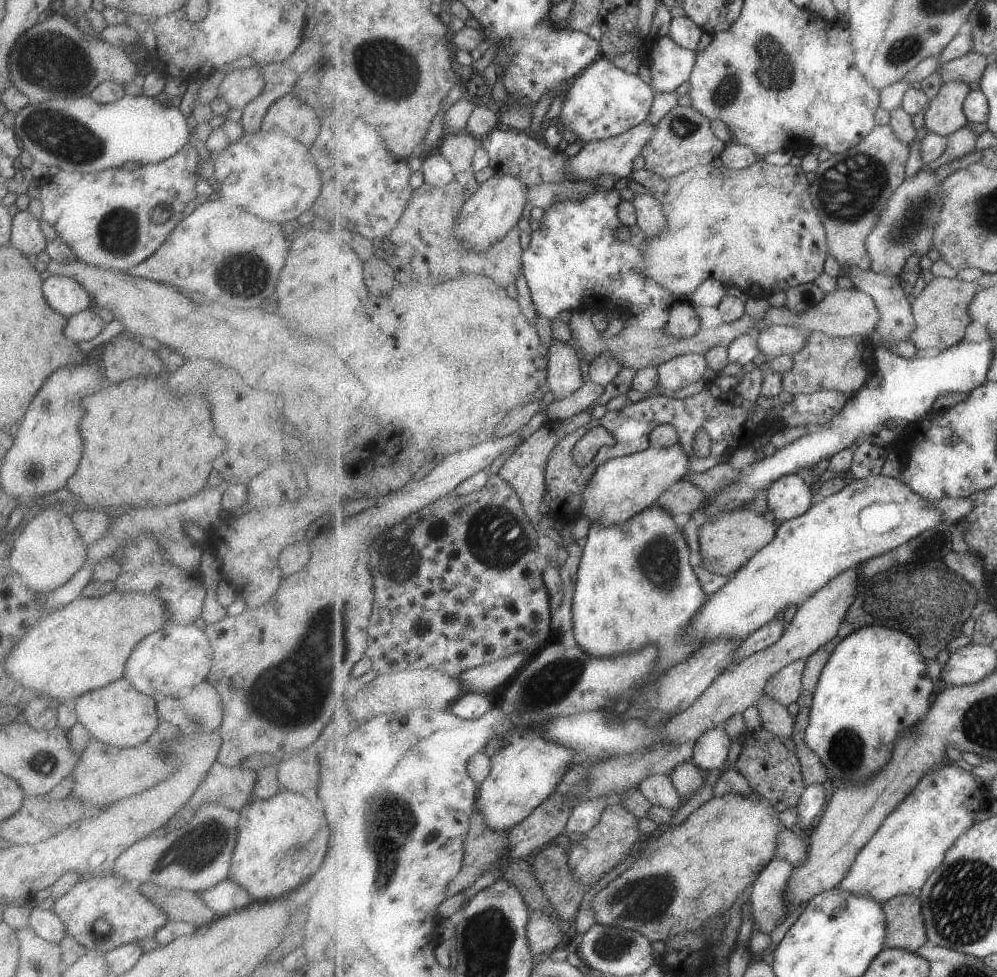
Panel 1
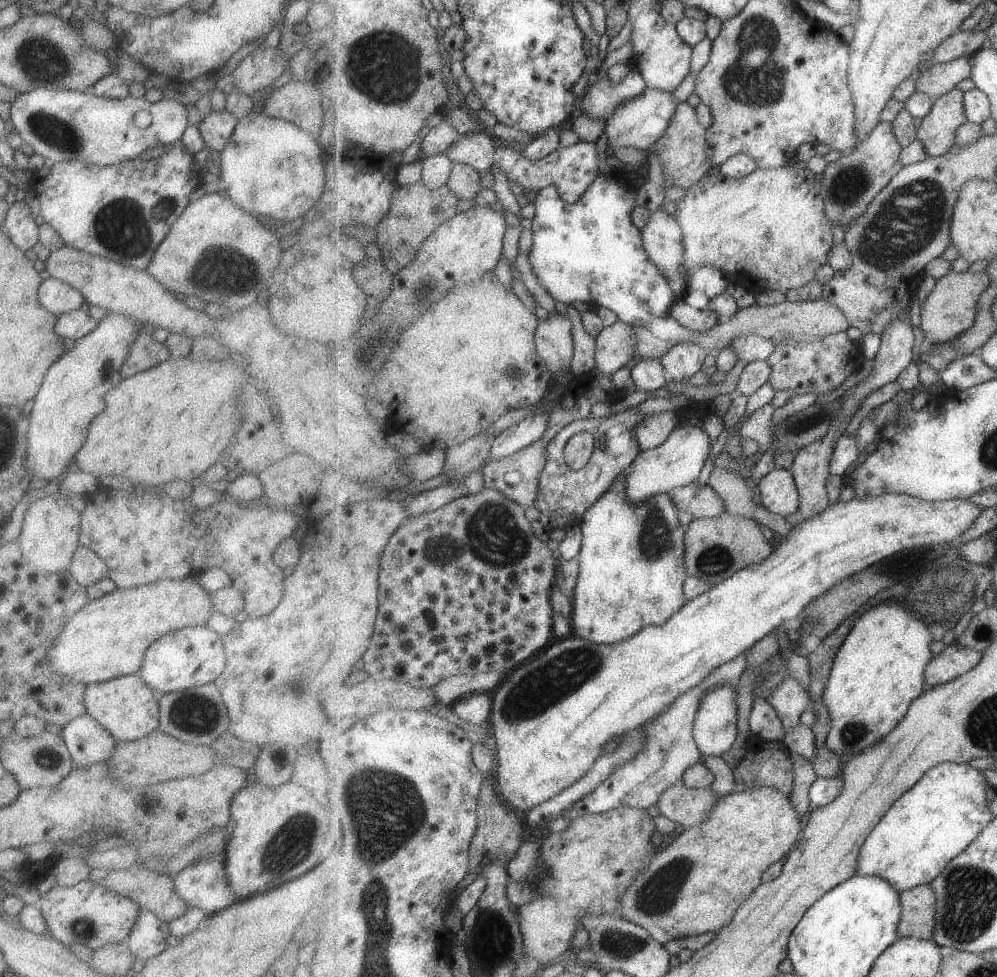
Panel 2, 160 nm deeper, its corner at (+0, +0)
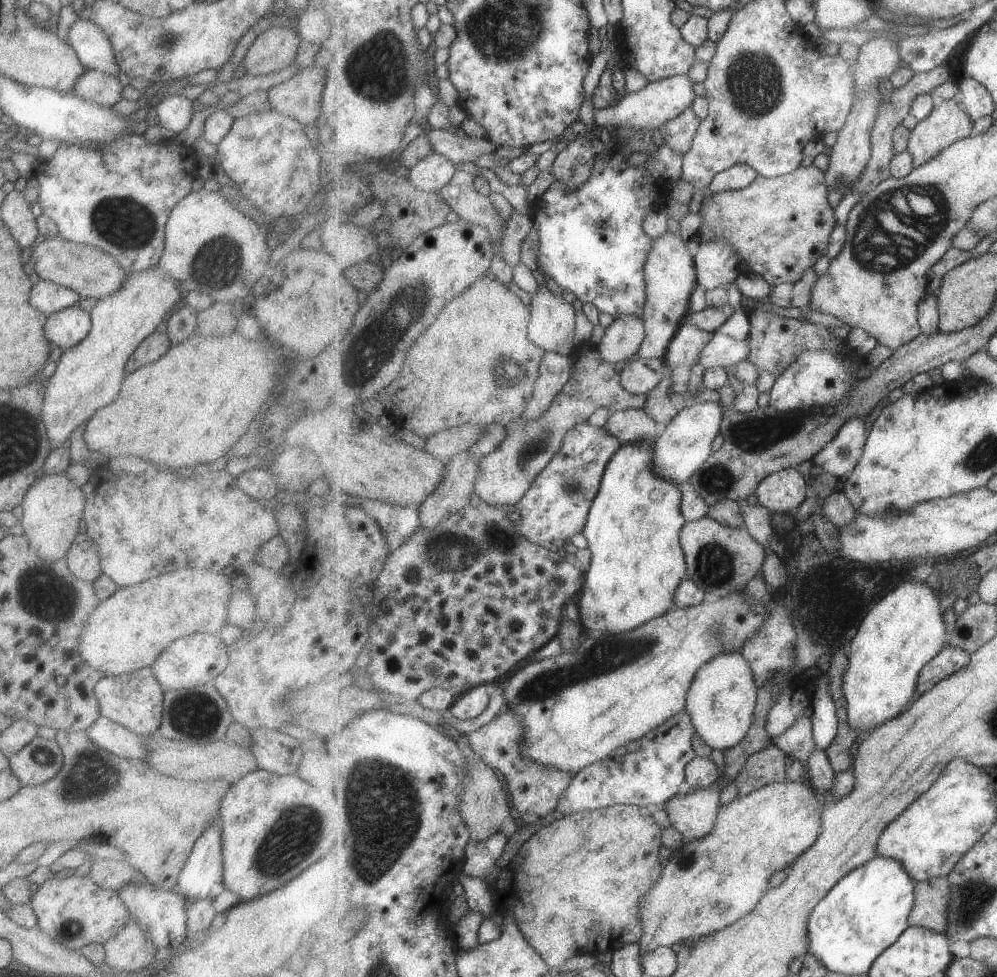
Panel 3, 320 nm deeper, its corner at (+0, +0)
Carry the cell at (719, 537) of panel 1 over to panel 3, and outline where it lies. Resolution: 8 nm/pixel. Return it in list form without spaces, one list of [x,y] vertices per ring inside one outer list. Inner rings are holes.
[[[711,516],[688,522],[681,532],[681,546],[686,556],[686,579],[695,582],[708,598],[725,598],[731,592],[745,591],[765,564],[765,546],[760,544],[746,525],[733,528]]]

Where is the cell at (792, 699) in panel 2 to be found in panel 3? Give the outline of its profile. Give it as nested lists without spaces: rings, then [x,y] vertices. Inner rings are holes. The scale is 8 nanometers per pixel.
[[[801,714],[795,724],[785,730],[780,737],[775,737],[772,743],[777,744],[786,754],[793,756],[801,763],[807,762],[809,756],[815,752],[815,740],[813,740],[813,726],[811,718],[807,714]]]

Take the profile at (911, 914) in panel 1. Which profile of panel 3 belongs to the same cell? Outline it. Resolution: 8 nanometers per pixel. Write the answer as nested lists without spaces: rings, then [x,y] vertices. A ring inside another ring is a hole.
[[[948,877],[918,882],[915,898],[915,906],[909,916],[909,926],[946,934],[951,902],[951,884]]]

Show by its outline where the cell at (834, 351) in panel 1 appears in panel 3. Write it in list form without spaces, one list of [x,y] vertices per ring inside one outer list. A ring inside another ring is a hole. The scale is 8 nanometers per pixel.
[[[755,311],[751,314],[751,333],[748,337],[749,344],[751,344],[751,358],[757,368],[759,368],[759,382],[756,388],[759,393],[770,393],[777,380],[781,378],[781,374],[785,374],[785,370],[789,366],[793,366],[793,362],[807,350],[833,350],[841,356],[849,356],[852,349],[847,345],[846,340],[840,340],[833,337],[833,332],[825,326],[809,324],[803,320],[794,320],[793,318],[784,318],[779,314],[772,314],[766,311]]]

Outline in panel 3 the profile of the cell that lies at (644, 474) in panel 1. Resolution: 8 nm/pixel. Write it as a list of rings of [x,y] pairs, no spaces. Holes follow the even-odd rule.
[[[705,402],[694,404],[691,407],[681,410],[673,422],[667,426],[667,429],[659,436],[653,453],[651,454],[651,464],[653,472],[659,478],[677,482],[679,486],[686,486],[689,478],[699,472],[701,466],[711,458],[713,453],[713,440],[717,438],[719,432],[723,432],[725,409],[720,402]]]

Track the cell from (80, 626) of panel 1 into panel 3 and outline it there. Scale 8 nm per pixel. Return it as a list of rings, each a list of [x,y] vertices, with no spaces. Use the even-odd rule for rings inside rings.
[[[185,568],[155,576],[135,586],[119,588],[113,596],[100,601],[89,618],[84,623],[83,632],[77,642],[77,654],[85,660],[85,666],[103,672],[103,677],[119,676],[125,673],[137,672],[141,668],[151,667],[157,654],[177,638],[197,632],[217,632],[227,624],[227,600],[233,592],[231,580],[223,574],[215,574],[201,568]]]

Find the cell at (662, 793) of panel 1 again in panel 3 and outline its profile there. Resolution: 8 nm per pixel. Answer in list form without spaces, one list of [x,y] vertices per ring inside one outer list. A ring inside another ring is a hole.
[[[720,750],[711,752],[710,760],[719,766],[719,779],[709,787],[692,790],[686,794],[673,796],[667,804],[669,818],[685,841],[705,838],[713,828],[719,815],[721,790],[724,772],[724,753]]]

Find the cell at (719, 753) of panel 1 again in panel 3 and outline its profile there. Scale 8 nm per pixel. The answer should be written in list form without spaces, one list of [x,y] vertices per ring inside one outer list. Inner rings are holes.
[[[727,652],[705,666],[688,693],[686,710],[693,720],[698,736],[703,738],[713,750],[722,753],[736,746],[747,736],[753,725],[753,714],[757,707],[759,684],[755,672],[742,652]]]

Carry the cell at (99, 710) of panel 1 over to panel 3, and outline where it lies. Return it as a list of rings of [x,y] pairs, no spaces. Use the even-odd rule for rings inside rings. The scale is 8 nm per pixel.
[[[149,667],[137,672],[125,673],[119,676],[106,676],[95,682],[93,696],[99,706],[99,716],[121,724],[125,730],[131,730],[137,736],[145,737],[161,723],[161,686],[153,678]]]

